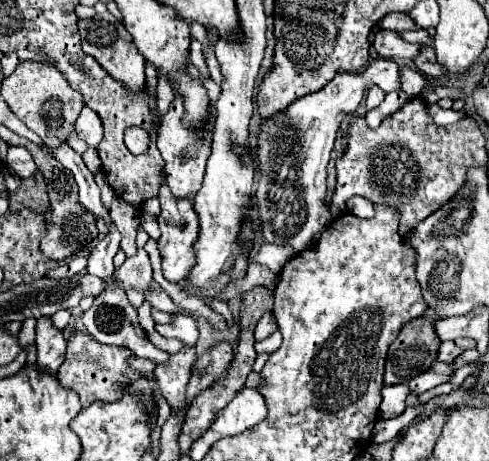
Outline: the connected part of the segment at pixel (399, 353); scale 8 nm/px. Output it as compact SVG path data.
M425 316L407 322L397 340L389 346L385 364L385 384L401 384L431 368L439 352L435 324Z

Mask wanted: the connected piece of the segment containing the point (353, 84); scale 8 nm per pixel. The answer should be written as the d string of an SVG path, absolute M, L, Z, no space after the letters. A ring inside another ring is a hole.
M339 74L319 92L301 96L285 110L261 122L255 148L259 176L253 202L257 206L261 234L267 242L291 246L299 254L313 248L319 232L327 228L331 216L325 204L327 162L339 124L345 118L343 110L357 110L369 86L371 78L365 74Z

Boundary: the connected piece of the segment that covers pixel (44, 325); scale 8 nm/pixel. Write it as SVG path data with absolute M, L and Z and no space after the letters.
M43 316L37 320L37 366L43 372L57 374L59 364L63 364L63 352L65 352L65 338L63 330L53 326L51 316Z

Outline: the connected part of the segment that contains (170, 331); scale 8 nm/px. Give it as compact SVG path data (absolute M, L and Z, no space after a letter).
M175 314L171 318L171 322L167 322L167 324L155 324L155 330L165 338L177 338L189 346L195 346L197 336L199 336L199 332L195 328L195 320L191 320L189 314Z

